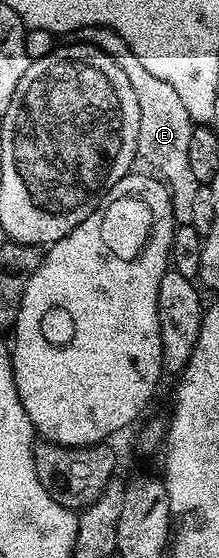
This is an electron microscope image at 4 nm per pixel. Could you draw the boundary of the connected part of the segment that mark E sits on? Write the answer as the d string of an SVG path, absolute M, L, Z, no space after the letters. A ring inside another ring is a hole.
M79 28L67 33L66 40L69 44L93 44L98 50L110 54L110 58L114 58L114 62L118 62L119 68L126 73L126 78L130 78L130 86L134 86L134 95L138 98L140 115L136 155L154 168L153 173L166 185L171 198L173 223L178 226L191 225L195 191L201 186L191 173L189 161L190 134L194 122L190 114L186 114L186 105L182 103L182 98L178 98L174 86L170 86L170 82L162 82L162 78L154 78L154 74L150 74L150 70L146 70L146 66L138 62L134 50L130 50L128 43L123 38L118 38L114 30Z

